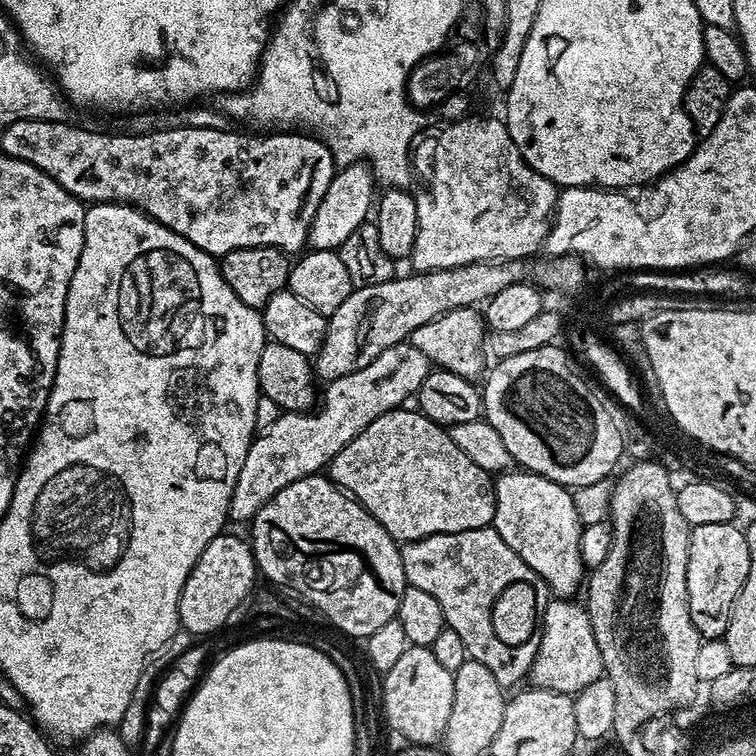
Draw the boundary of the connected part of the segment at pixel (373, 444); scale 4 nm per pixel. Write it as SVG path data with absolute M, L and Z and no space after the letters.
M404 406L393 408L391 412L374 418L374 422L370 422L370 426L366 426L366 430L362 430L362 434L358 434L358 438L351 440L333 458L332 463L326 469L332 483L337 484L348 495L354 497L388 531L392 539L397 542L421 540L430 534L458 534L458 530L478 530L479 528L489 527L494 518L494 510L496 509L496 486L493 477L486 470L482 470L482 466L477 466L475 462L470 462L470 458L466 458L466 454L462 454L462 450L458 450L458 446L454 446L454 442L448 433L448 428L445 425L433 423L430 417L424 415L419 410L407 412L406 409L407 407Z

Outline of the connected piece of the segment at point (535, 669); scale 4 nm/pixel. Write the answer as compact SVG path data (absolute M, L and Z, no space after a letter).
M552 598L544 607L538 654L534 654L532 669L527 675L531 687L572 696L604 676L602 654L598 654L598 642L594 642L594 626L590 626L588 609L583 603L576 602L572 598Z

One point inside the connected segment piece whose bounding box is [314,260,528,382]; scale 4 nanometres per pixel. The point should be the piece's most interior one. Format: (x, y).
(373, 318)

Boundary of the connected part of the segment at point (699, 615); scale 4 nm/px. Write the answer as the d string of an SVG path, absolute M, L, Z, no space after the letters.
M735 523L711 524L698 526L688 533L688 553L686 554L686 590L690 602L690 618L704 640L718 640L724 635L730 622L730 614L742 586L746 582L746 574L750 574L750 546L747 535L736 529Z

